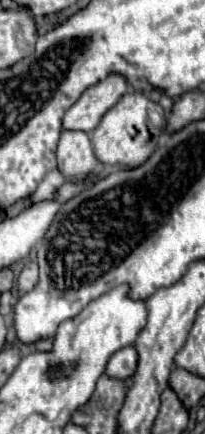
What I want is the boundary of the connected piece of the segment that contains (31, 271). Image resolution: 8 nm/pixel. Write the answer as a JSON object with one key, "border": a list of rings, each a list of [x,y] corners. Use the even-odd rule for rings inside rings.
{"border":[[[31,261],[31,263],[25,265],[23,271],[19,273],[19,277],[17,277],[17,287],[19,287],[21,293],[27,293],[27,291],[31,291],[31,289],[37,285],[37,281],[39,281],[39,269],[37,269],[37,263]]]}

